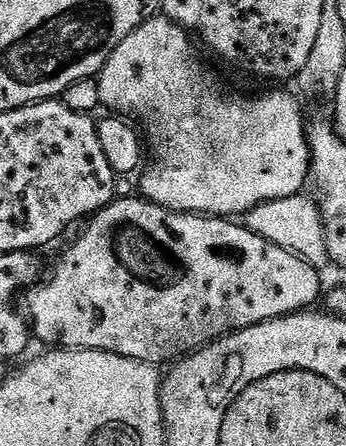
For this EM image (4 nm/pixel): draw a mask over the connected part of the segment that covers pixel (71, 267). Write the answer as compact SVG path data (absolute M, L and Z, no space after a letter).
M115 198L113 202L89 217L86 229L74 240L74 245L54 264L54 269L41 282L33 285L25 293L25 315L32 329L33 335L38 336L46 346L61 345L66 350L85 350L88 352L111 352L124 358L139 360L145 364L162 366L165 360L177 362L191 352L205 348L212 341L228 336L231 332L239 332L248 326L256 326L260 322L275 320L281 316L291 316L294 312L304 312L315 307L323 295L322 280L318 277L319 269L309 264L304 258L268 242L262 236L257 236L249 228L230 218L216 216L198 216L195 212L173 212L167 208L156 206L151 200L135 198L135 200L122 200Z

